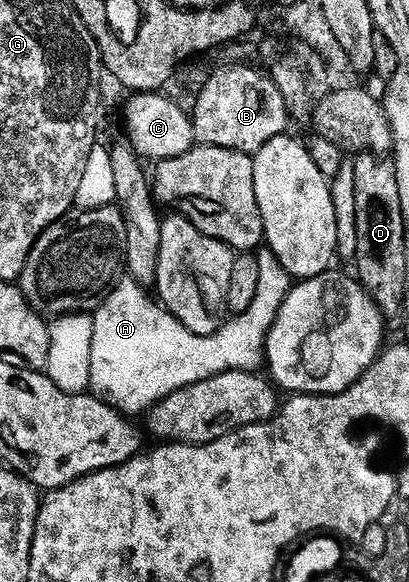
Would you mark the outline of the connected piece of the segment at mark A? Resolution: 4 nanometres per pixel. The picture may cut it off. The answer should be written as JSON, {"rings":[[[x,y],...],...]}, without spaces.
{"rings":[[[270,251],[258,254],[260,278],[256,299],[247,313],[238,316],[236,325],[224,324],[212,337],[198,337],[190,333],[179,320],[163,308],[162,304],[147,298],[144,286],[134,283],[120,283],[113,290],[106,304],[94,314],[95,330],[93,331],[93,355],[91,356],[90,392],[106,401],[110,408],[124,415],[143,413],[150,405],[171,397],[174,393],[182,394],[192,387],[218,377],[221,373],[252,373],[265,361],[267,333],[275,326],[279,312],[293,288],[293,278],[281,267],[281,263]]]}

